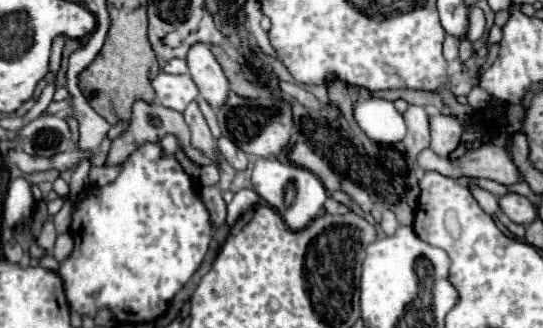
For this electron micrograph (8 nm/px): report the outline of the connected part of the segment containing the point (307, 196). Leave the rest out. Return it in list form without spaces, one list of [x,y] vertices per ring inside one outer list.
[[[274,157],[256,159],[254,169],[252,169],[252,187],[268,205],[272,205],[282,215],[284,223],[292,231],[304,229],[312,219],[316,219],[322,213],[322,207],[326,201],[326,189],[312,171],[296,167],[290,161],[278,161]]]

